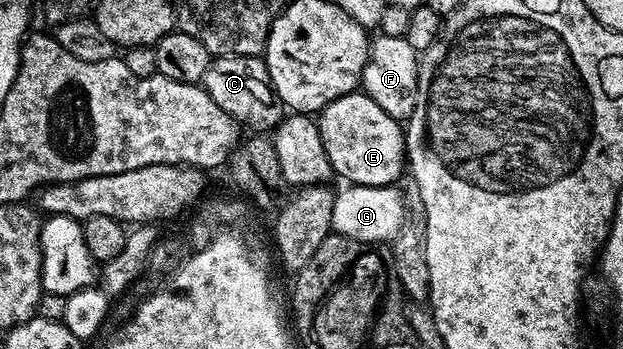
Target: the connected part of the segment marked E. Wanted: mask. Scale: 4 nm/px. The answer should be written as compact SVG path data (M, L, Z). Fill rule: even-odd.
M354 91L343 95L339 99L335 99L331 103L327 103L327 107L316 114L315 120L319 127L319 139L323 139L323 151L327 151L327 159L331 159L331 167L334 174L338 178L346 177L344 180L351 185L393 185L401 177L401 172L407 169L407 150L405 147L405 129L402 122L396 121L391 115L387 115L387 111L383 111L383 107L379 107L379 103L375 103L375 99L371 99L363 91Z

